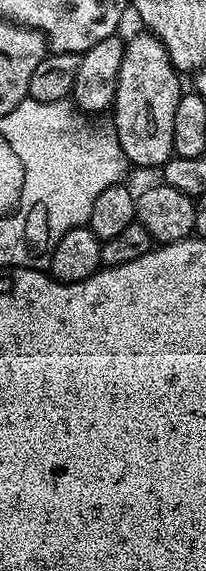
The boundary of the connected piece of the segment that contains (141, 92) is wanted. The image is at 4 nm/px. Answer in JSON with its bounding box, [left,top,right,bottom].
[116,33,182,168]

